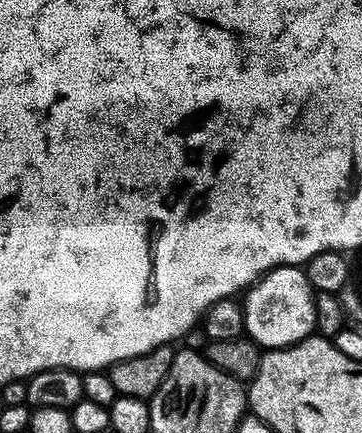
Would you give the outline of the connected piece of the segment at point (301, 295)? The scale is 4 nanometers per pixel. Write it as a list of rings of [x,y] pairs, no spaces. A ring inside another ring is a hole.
[[[298,266],[271,268],[245,293],[245,335],[259,349],[287,348],[306,339],[315,331],[316,306],[314,288],[308,282],[305,271]],[[247,295],[247,296],[246,296]]]

